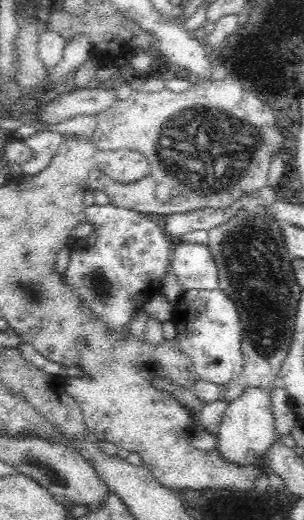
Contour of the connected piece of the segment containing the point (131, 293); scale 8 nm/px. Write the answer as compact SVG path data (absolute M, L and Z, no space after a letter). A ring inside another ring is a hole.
M109 203L93 204L86 208L84 215L84 221L93 226L93 231L87 237L69 242L69 261L62 274L63 282L105 326L111 340L123 341L129 337L133 314L162 288L162 278L170 268L173 247L159 221L145 213Z

